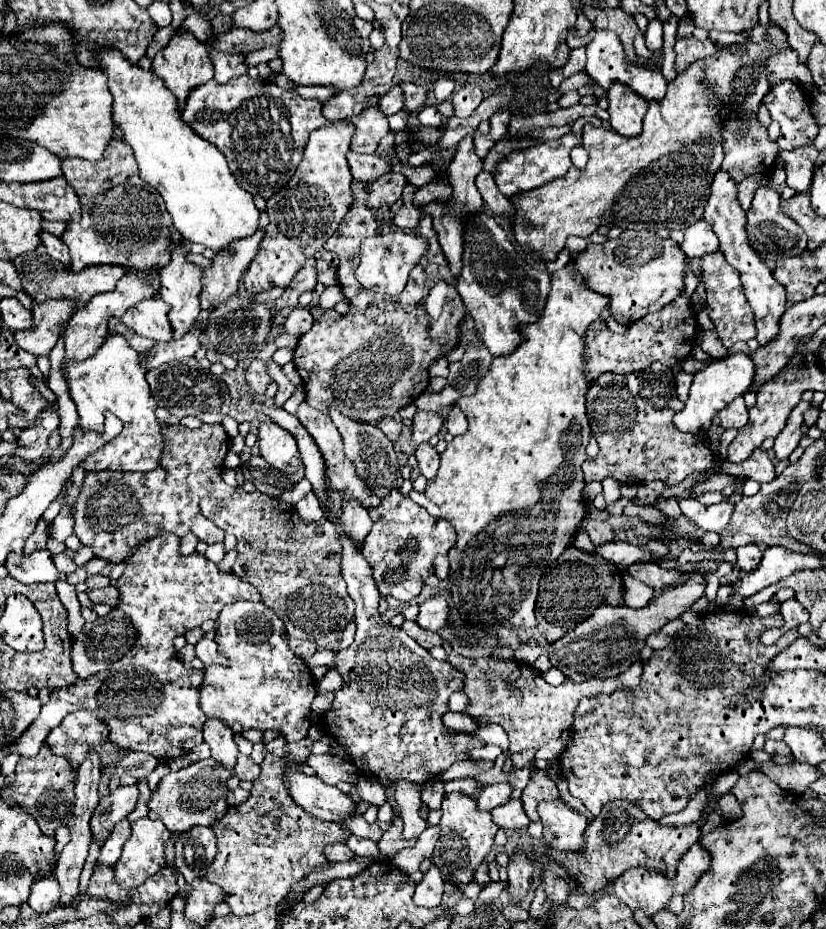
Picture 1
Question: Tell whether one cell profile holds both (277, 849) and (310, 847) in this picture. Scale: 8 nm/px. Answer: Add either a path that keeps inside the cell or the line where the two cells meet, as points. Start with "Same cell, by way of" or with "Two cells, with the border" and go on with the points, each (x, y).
Same cell, by way of (294, 850)

